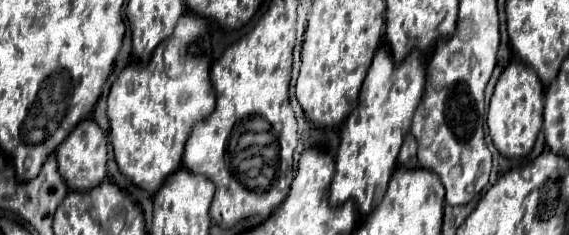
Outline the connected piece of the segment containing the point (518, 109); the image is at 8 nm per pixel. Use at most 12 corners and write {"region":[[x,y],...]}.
{"region":[[511,62],[487,112],[503,156],[531,152],[543,124],[543,84]]}

